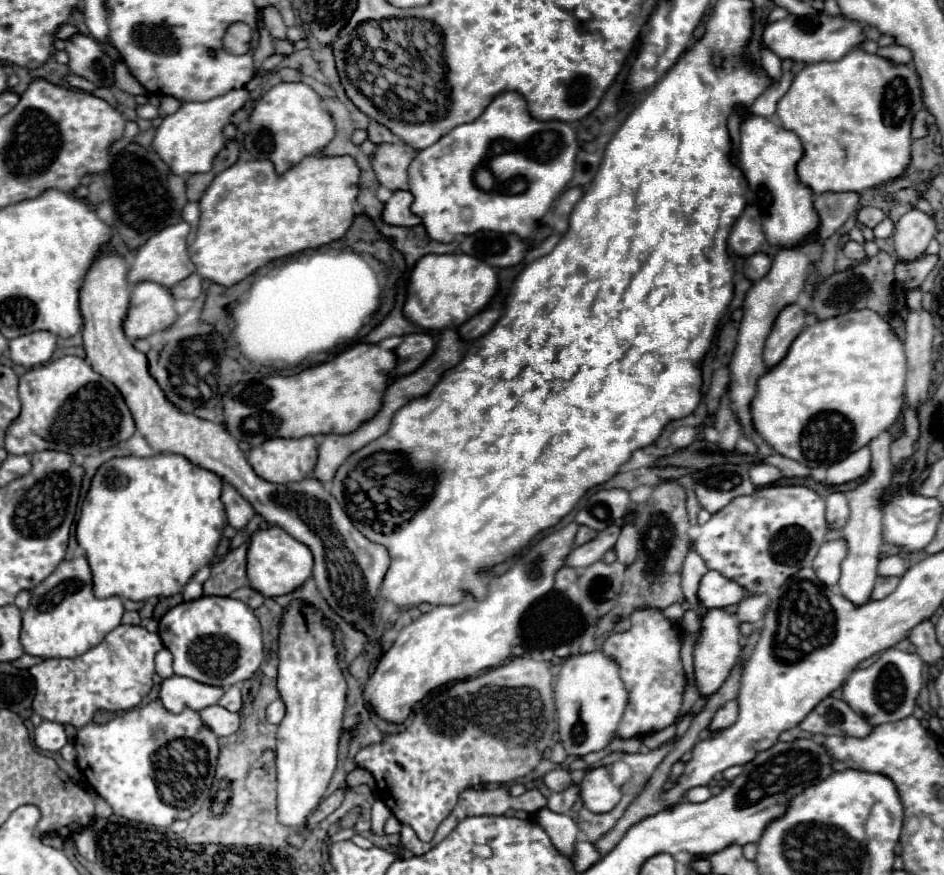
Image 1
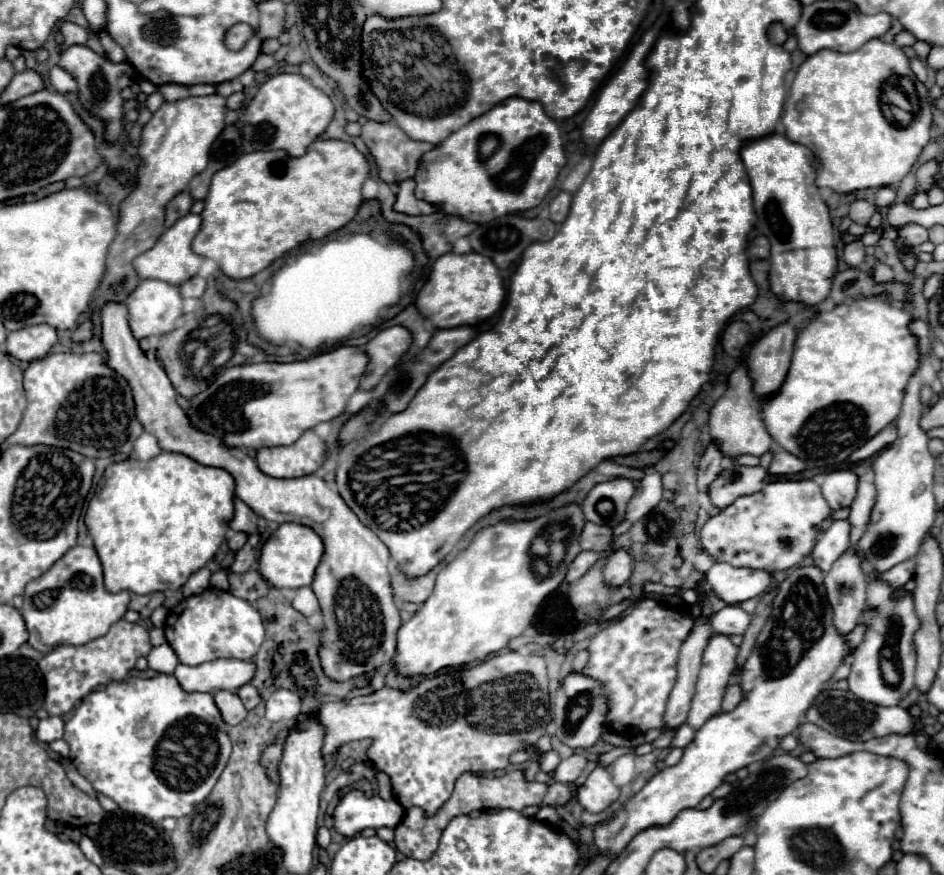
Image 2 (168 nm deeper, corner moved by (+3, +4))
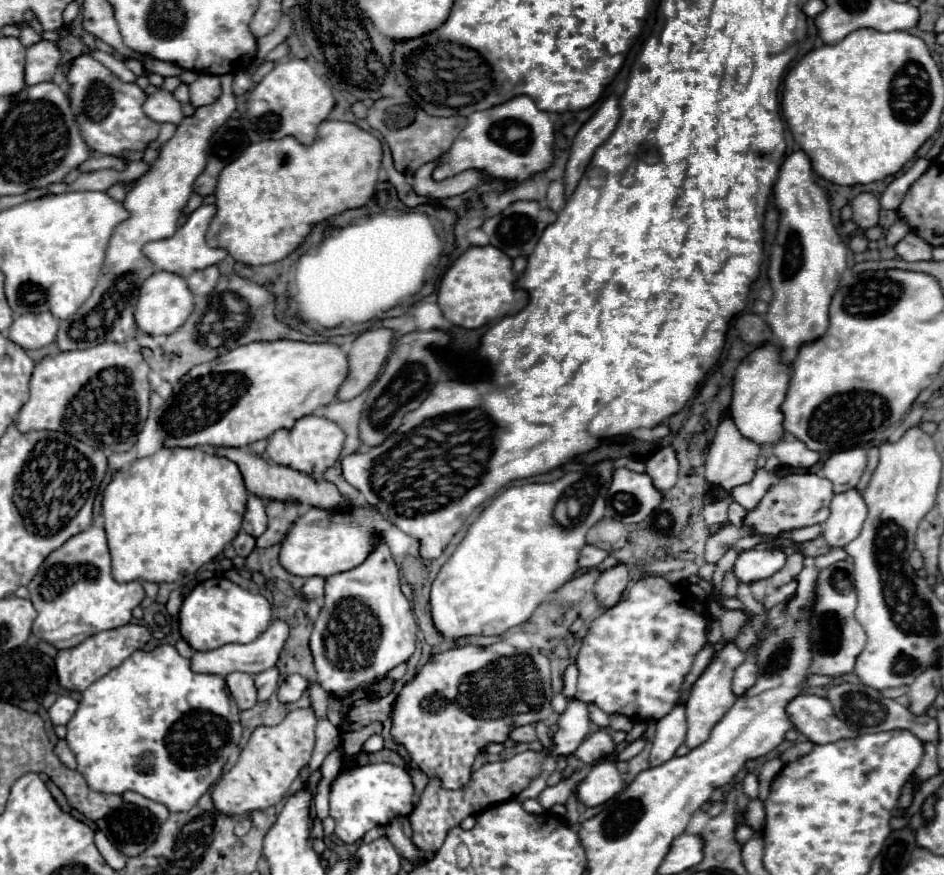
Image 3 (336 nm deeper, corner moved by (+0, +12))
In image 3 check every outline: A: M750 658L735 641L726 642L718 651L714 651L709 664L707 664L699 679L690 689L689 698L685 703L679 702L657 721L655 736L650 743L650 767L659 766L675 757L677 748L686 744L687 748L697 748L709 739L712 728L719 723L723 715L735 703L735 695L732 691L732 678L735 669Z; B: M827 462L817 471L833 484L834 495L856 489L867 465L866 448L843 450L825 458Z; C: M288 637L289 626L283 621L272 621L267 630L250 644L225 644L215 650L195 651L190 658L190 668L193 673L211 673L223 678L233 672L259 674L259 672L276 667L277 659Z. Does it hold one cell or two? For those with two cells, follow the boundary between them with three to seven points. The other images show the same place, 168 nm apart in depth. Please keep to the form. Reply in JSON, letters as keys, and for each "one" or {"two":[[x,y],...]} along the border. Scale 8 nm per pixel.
{"A":{"two":[[686,704],[686,723],[685,742]]},"B":"one","C":"one"}

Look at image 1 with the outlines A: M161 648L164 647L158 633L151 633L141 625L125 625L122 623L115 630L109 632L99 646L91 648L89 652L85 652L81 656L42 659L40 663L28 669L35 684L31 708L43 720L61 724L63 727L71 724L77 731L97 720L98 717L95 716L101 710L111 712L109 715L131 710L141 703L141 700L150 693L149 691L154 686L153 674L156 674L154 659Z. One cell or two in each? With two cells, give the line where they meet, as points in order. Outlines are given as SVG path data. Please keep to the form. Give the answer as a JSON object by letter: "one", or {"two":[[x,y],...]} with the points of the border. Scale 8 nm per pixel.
{"A":"one"}

